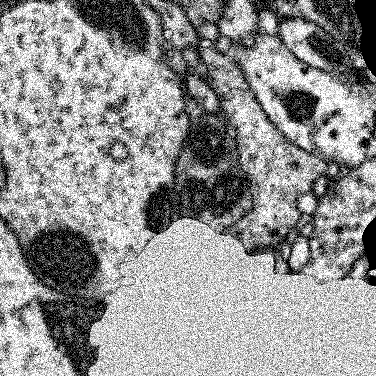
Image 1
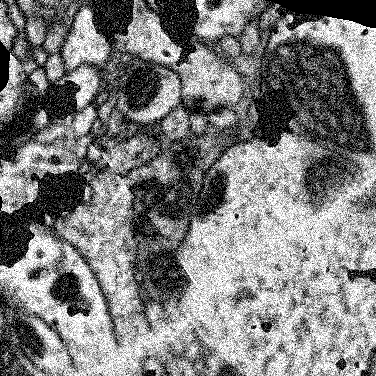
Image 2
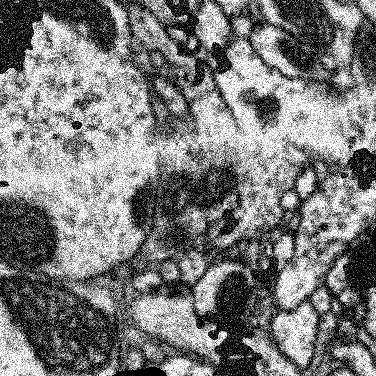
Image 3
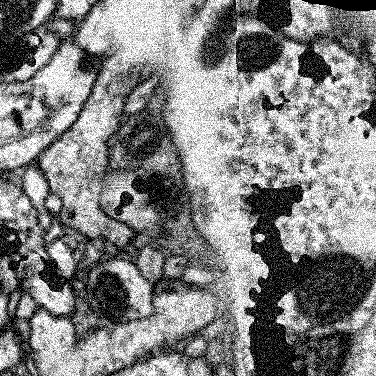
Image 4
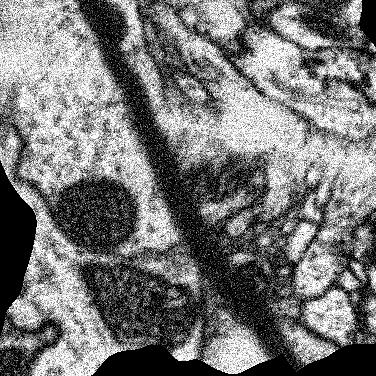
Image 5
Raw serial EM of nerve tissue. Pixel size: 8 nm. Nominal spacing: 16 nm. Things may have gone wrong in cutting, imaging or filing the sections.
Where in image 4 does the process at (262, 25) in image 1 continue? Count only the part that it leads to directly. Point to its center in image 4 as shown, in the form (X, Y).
(64, 27)

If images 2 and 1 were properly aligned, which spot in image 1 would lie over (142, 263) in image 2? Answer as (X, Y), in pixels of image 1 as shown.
(231, 147)

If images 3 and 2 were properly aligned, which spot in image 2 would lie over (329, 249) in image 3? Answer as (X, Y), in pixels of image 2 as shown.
(53, 138)

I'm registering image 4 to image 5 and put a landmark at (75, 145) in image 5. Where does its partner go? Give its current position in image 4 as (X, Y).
(344, 215)

